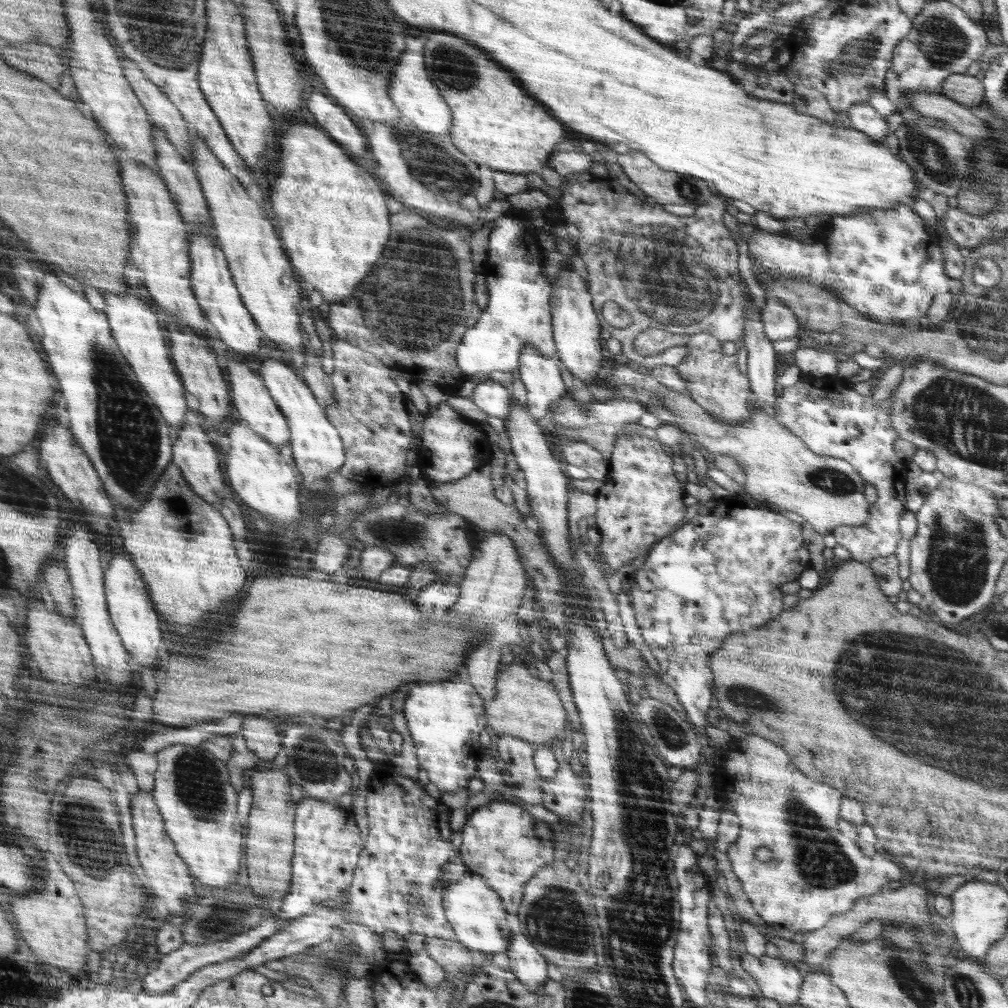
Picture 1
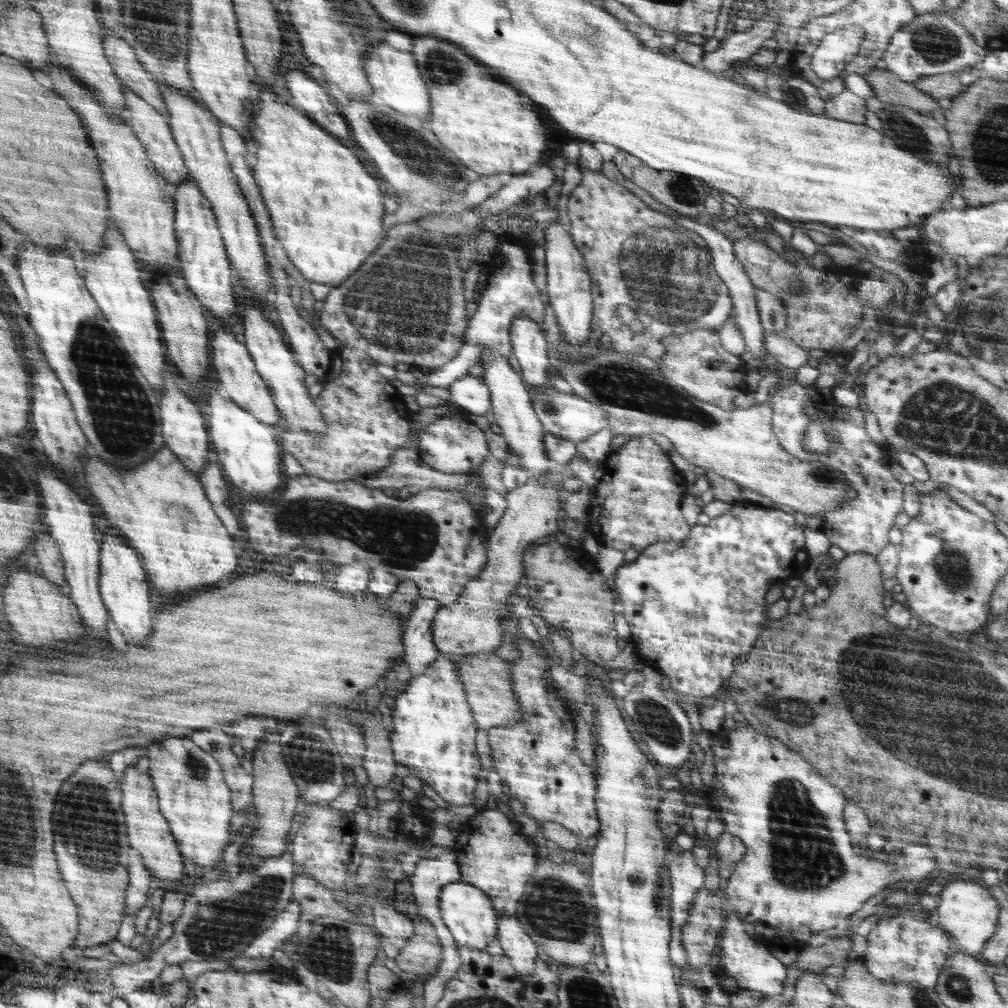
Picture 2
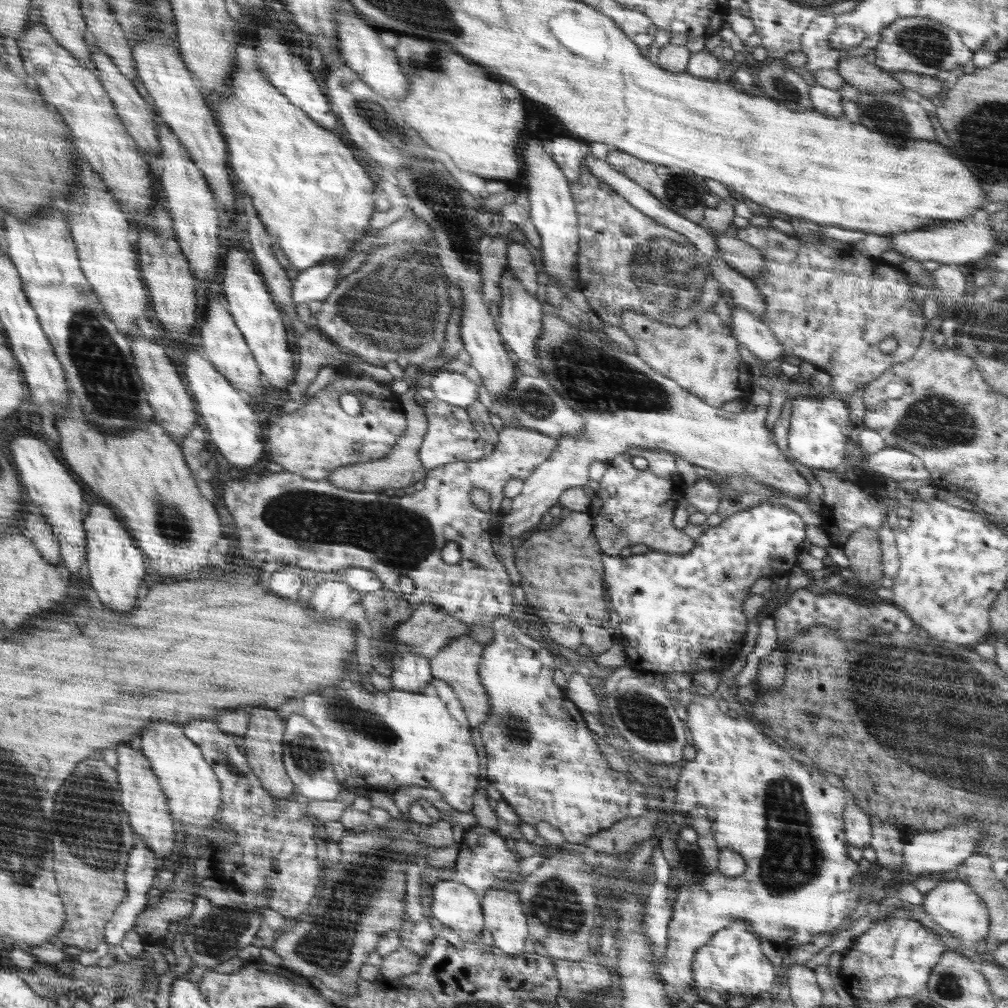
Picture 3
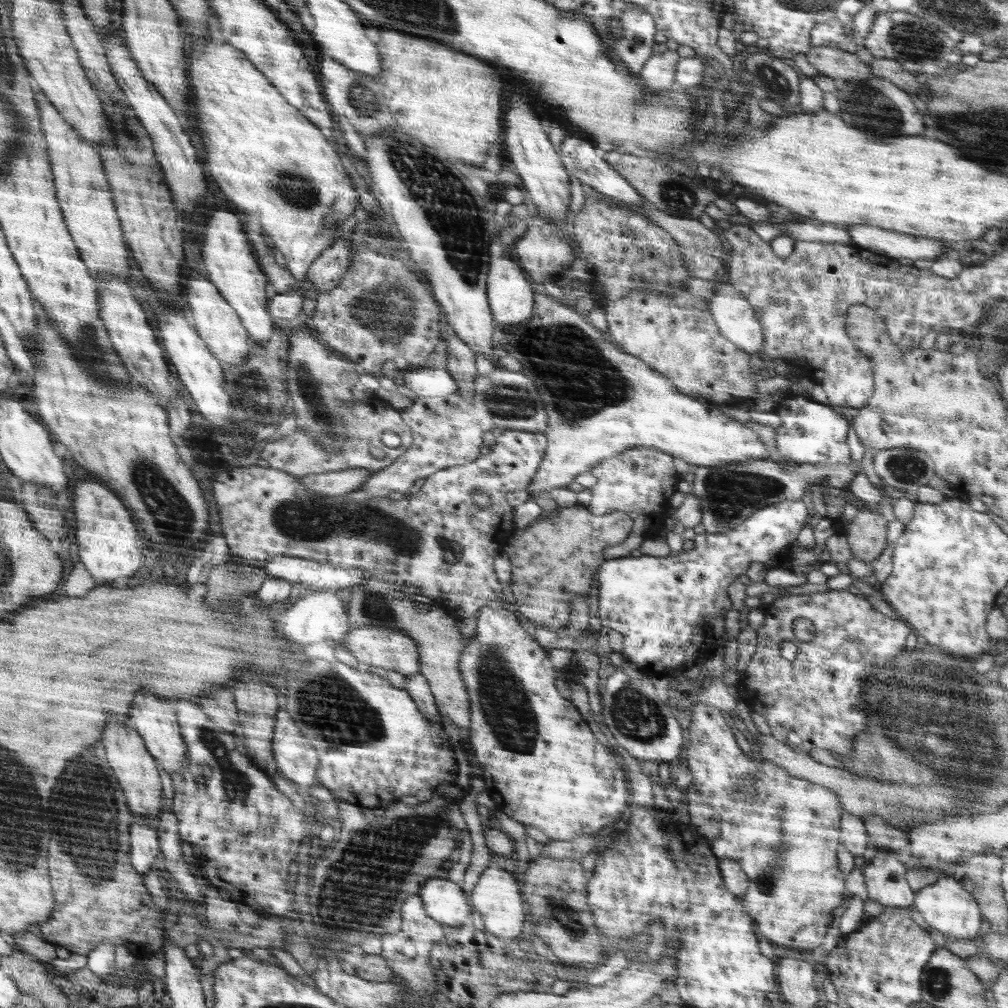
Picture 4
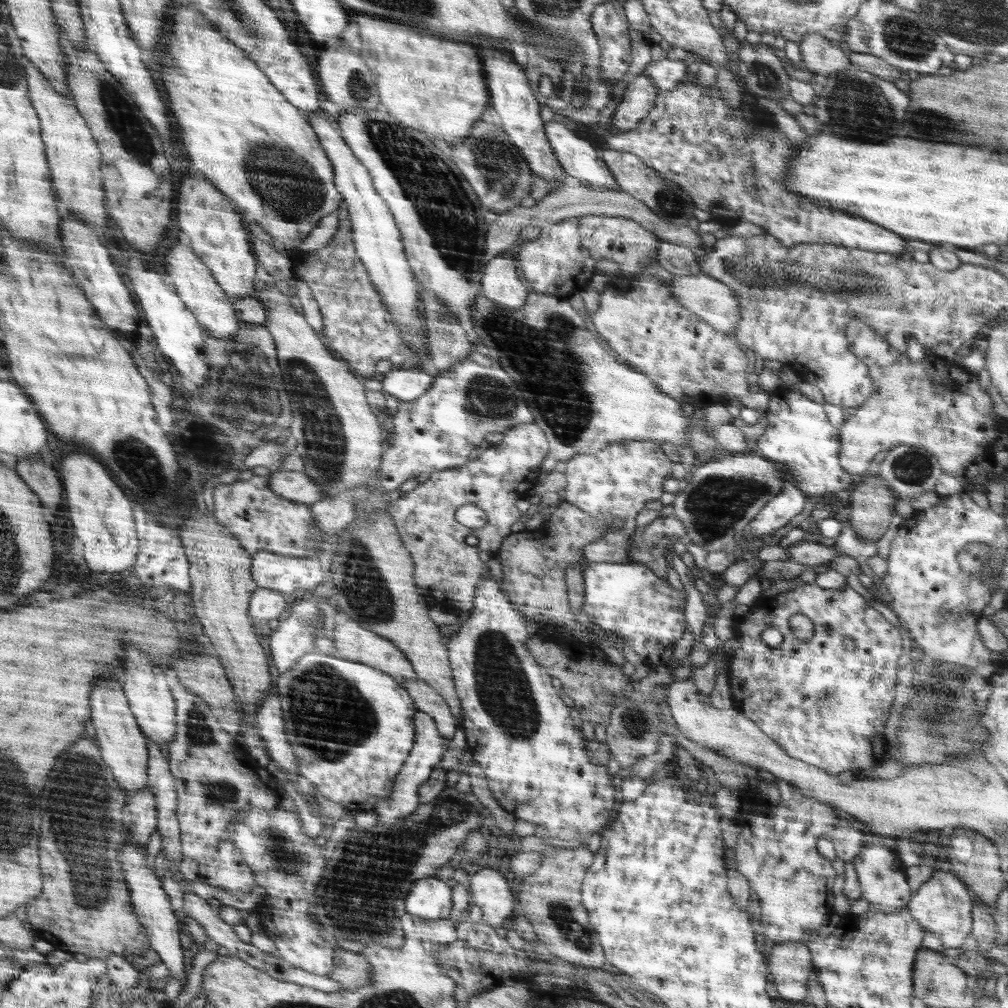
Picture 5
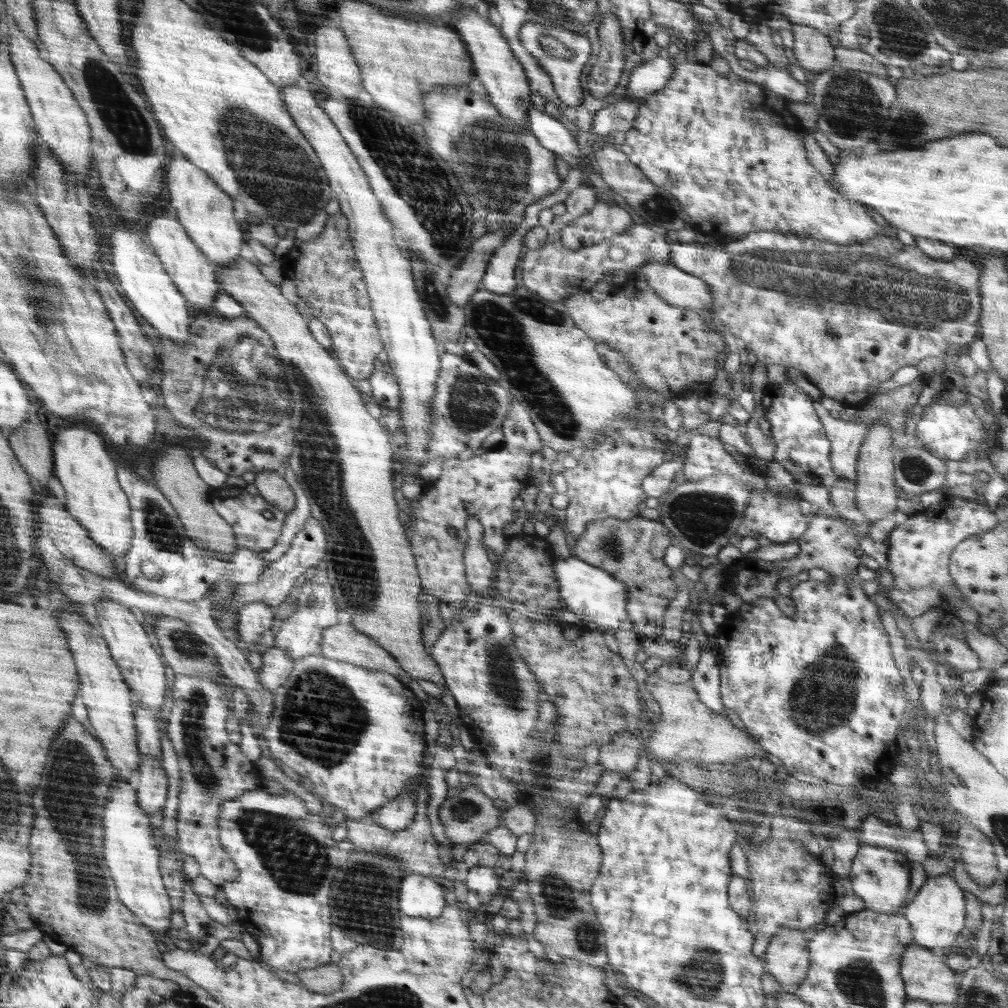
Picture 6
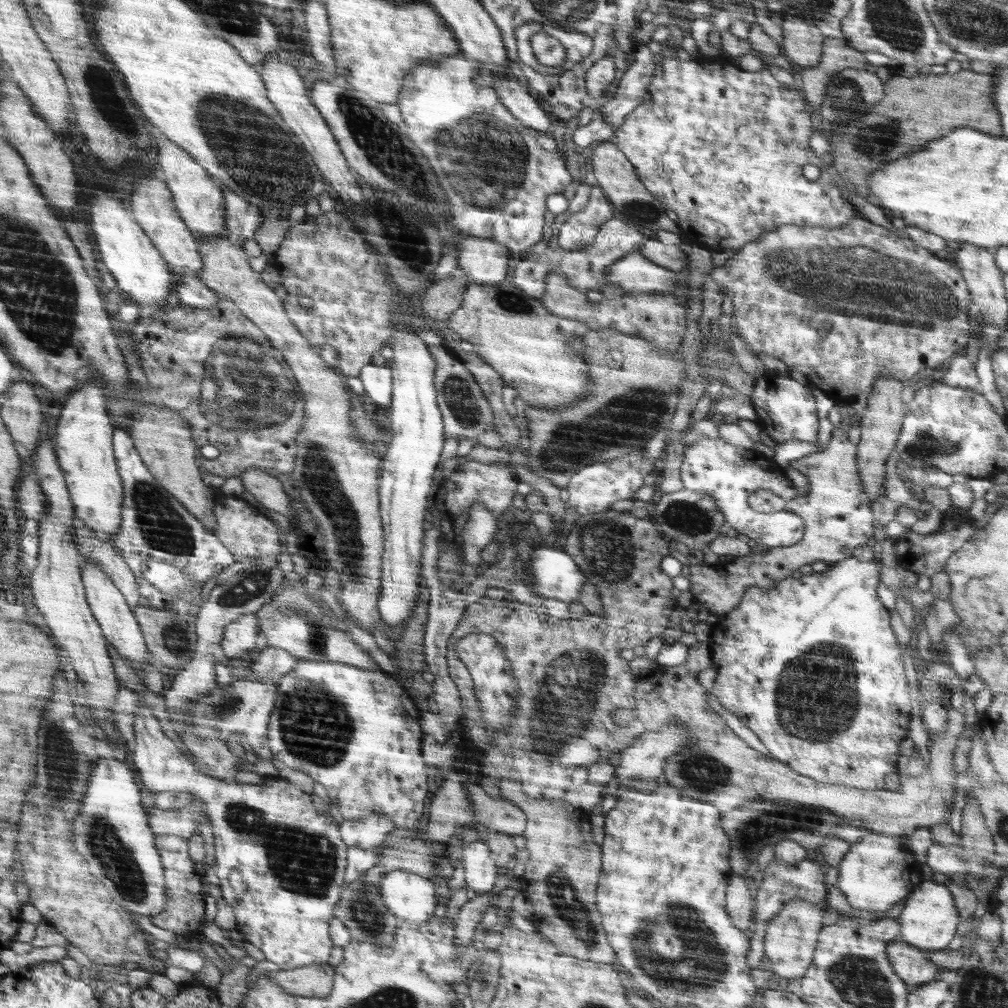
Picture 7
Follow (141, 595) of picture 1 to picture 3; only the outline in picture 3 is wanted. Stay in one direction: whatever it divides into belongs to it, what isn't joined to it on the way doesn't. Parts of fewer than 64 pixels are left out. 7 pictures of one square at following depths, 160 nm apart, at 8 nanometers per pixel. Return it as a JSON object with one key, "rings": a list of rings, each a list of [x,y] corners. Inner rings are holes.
{"rings":[[[94,500],[88,506],[90,514],[85,518],[87,531],[88,563],[87,574],[90,586],[97,592],[98,600],[118,612],[130,612],[136,604],[138,584],[146,576],[144,570],[144,554],[140,548],[134,546],[132,538],[124,530],[124,526],[114,516],[114,511],[104,502]]]}

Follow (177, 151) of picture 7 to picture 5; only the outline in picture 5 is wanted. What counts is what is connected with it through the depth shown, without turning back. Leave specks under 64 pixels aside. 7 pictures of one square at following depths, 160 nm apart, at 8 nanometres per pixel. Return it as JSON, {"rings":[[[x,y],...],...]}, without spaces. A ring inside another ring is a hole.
{"rings":[[[199,172],[186,173],[182,176],[182,182],[178,186],[178,224],[184,234],[190,238],[191,249],[197,254],[213,273],[213,277],[226,290],[232,298],[241,299],[250,296],[254,292],[254,280],[256,280],[256,260],[250,252],[248,244],[248,230],[242,228],[240,212],[236,214],[232,201],[217,189],[210,181],[206,180]]]}

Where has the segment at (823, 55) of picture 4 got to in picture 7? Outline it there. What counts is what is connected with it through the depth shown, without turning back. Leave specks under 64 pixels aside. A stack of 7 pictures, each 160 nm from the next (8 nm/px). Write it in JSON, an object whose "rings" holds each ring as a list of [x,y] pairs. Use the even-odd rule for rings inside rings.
{"rings":[[[786,18],[781,28],[783,38],[780,45],[786,57],[801,67],[813,67],[820,62],[826,37],[816,25],[808,24],[802,18]]]}

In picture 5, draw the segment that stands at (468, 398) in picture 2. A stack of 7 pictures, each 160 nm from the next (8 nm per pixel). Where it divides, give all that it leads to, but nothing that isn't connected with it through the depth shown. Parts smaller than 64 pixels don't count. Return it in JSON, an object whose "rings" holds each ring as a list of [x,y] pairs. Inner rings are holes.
{"rings":[[[407,364],[394,367],[386,376],[380,376],[382,392],[385,395],[395,396],[400,402],[411,402],[428,392],[435,376],[426,370],[412,368]]]}

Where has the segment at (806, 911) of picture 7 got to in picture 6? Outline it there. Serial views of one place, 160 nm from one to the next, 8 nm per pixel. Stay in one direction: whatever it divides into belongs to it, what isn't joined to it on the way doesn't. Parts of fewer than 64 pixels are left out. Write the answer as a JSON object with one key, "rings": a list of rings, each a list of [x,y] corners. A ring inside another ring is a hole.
{"rings":[[[782,928],[770,939],[763,955],[765,972],[779,982],[782,992],[794,992],[806,979],[810,965],[808,943],[800,929]]]}

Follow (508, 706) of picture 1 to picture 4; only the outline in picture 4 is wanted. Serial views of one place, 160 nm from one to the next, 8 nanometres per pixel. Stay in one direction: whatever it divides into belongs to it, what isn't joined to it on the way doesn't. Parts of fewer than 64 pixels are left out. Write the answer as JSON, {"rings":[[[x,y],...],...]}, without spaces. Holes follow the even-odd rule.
{"rings":[[[372,574],[367,583],[354,585],[346,590],[346,605],[349,625],[352,628],[376,626],[404,630],[406,634],[410,634],[410,637],[416,639],[420,645],[419,673],[424,675],[430,685],[440,716],[450,718],[456,723],[460,729],[462,742],[466,742],[466,746],[468,746],[470,703],[458,668],[462,649],[464,645],[468,644],[468,639],[462,635],[462,630],[458,629],[460,618],[445,607],[433,605],[430,609],[426,609],[409,595],[402,595],[394,585],[380,580]]]}

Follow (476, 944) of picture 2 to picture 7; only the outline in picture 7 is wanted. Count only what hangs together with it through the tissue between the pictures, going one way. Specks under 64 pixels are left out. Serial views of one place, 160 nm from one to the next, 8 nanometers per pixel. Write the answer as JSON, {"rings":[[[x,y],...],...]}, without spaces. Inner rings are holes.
{"rings":[[[390,871],[381,877],[382,900],[389,911],[408,924],[429,921],[438,904],[432,879],[422,875]]]}

